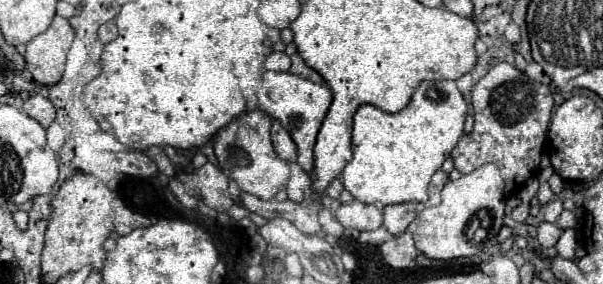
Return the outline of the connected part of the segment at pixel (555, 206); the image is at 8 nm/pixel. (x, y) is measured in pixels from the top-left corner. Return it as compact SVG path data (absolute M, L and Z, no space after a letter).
M553 200L547 206L543 206L543 218L547 222L555 222L561 216L561 212L563 212L563 202L561 200Z

